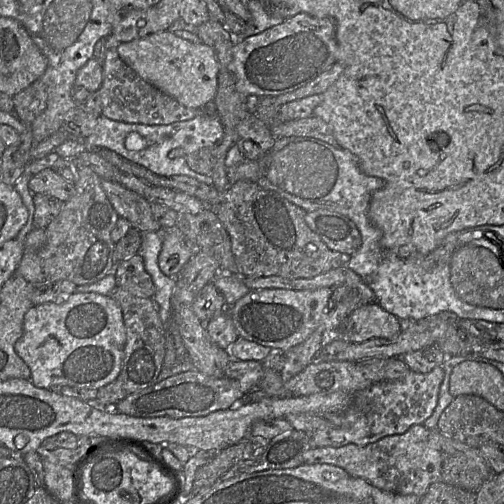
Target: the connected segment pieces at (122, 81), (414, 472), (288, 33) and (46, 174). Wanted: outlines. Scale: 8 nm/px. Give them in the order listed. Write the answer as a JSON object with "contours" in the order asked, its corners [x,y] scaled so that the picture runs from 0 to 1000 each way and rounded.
{"contours":[[[[218,67],[206,77],[210,101],[204,123],[204,165],[198,175],[202,228],[220,238],[252,244],[333,248],[345,242],[383,236],[407,218],[371,214],[284,159],[238,115],[232,101],[238,83],[232,75]]],[[[827,841],[800,861],[766,865],[722,883],[619,887],[603,901],[601,919],[665,923],[760,974],[835,988],[851,964],[875,948],[881,901],[851,885],[853,859],[839,841]]],[[[591,26],[526,62],[466,81],[462,143],[468,175],[492,190],[554,190],[603,171],[667,123],[665,46],[657,36],[631,36]]],[[[105,333],[87,335],[65,347],[58,375],[67,385],[85,385],[133,401],[149,383],[147,365],[129,357]]]]}

